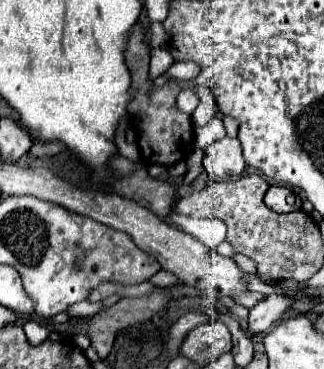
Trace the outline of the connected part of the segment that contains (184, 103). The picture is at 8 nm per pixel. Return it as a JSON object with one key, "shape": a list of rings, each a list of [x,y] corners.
{"shape":[[[187,87],[187,89],[183,89],[179,93],[179,97],[177,97],[177,107],[179,109],[183,109],[187,113],[193,113],[197,105],[199,105],[199,97],[197,97],[197,93],[195,93],[193,87]]]}

